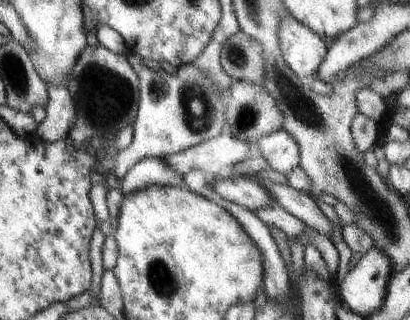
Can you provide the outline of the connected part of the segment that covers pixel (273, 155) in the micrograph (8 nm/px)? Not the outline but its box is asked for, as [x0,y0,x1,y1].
[257,130,300,174]

